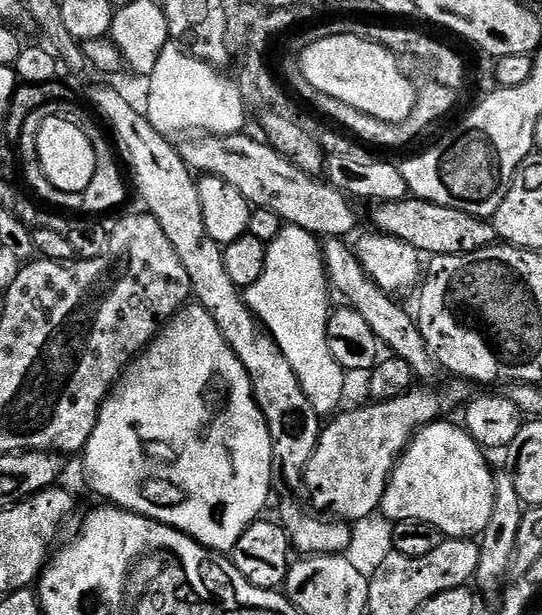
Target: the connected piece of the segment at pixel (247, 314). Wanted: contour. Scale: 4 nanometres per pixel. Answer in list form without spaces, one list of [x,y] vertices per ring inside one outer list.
[[[98,87],[94,91],[94,103],[98,106],[97,114],[103,115],[106,120],[104,120],[105,126],[109,128],[112,132],[113,142],[116,144],[117,154],[120,156],[121,162],[124,164],[125,170],[129,172],[132,176],[132,187],[138,190],[138,195],[140,198],[146,202],[145,210],[150,214],[151,217],[155,219],[160,225],[160,229],[164,229],[164,237],[168,237],[168,241],[172,241],[172,249],[176,253],[176,257],[180,257],[180,265],[184,265],[184,273],[188,273],[188,281],[190,282],[190,290],[192,292],[192,299],[197,306],[203,307],[204,310],[210,314],[212,321],[216,321],[216,325],[222,331],[222,336],[230,343],[230,348],[236,353],[236,357],[240,361],[240,365],[244,365],[244,369],[247,373],[250,374],[250,380],[252,381],[252,389],[254,390],[254,396],[258,402],[258,408],[264,413],[266,418],[266,424],[270,430],[270,436],[272,437],[272,445],[274,446],[274,479],[276,480],[276,487],[282,490],[282,516],[280,516],[280,522],[283,527],[286,528],[286,534],[290,537],[290,546],[299,556],[309,557],[312,555],[346,555],[349,549],[351,528],[347,526],[345,522],[342,521],[329,521],[330,523],[321,523],[319,516],[315,514],[313,510],[301,507],[297,503],[297,499],[304,495],[304,484],[303,484],[303,471],[306,470],[306,466],[309,463],[309,459],[313,455],[313,451],[317,447],[318,438],[321,437],[321,433],[324,428],[323,420],[318,415],[316,409],[312,407],[312,402],[308,401],[308,397],[305,396],[304,389],[301,388],[300,381],[296,377],[296,373],[293,372],[292,365],[289,363],[289,357],[280,345],[276,343],[273,336],[269,334],[267,330],[263,328],[262,323],[259,322],[257,316],[254,315],[252,309],[249,308],[245,300],[243,299],[243,292],[234,284],[232,277],[228,277],[228,269],[224,269],[224,257],[222,252],[224,250],[223,244],[212,241],[212,237],[206,235],[206,226],[204,225],[204,213],[200,209],[200,193],[198,192],[198,185],[195,179],[195,176],[192,174],[189,167],[186,166],[186,162],[182,160],[182,152],[176,146],[173,147],[171,140],[167,136],[160,134],[152,124],[150,124],[149,119],[146,118],[145,114],[141,110],[138,111],[117,91],[114,87]]]

